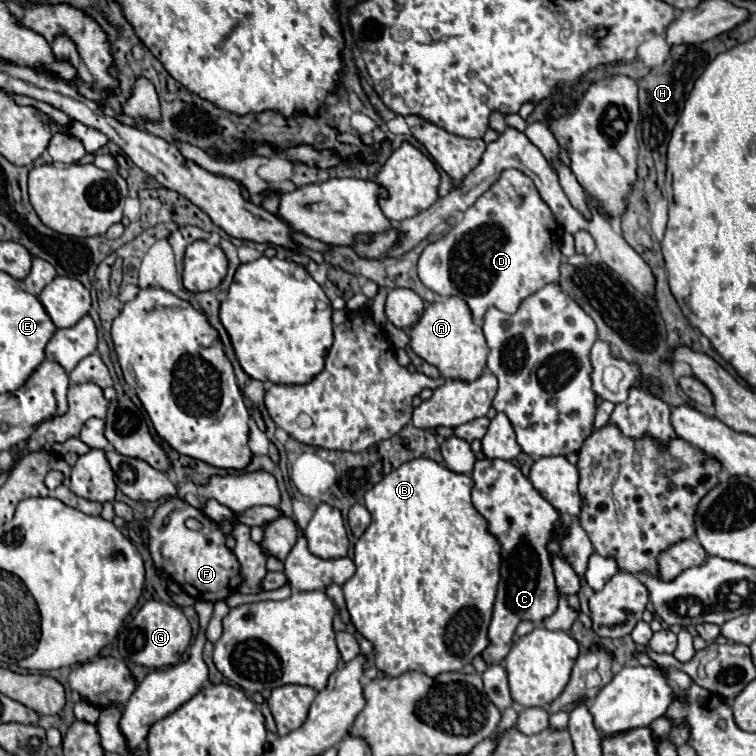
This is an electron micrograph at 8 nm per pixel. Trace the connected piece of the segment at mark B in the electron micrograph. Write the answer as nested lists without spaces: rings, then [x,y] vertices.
[[[415,458],[405,464],[401,464],[397,470],[387,474],[377,486],[373,486],[365,494],[365,506],[371,514],[371,524],[365,530],[365,534],[355,542],[355,552],[353,552],[353,562],[357,566],[353,578],[349,578],[343,584],[345,592],[345,602],[347,602],[347,612],[357,628],[357,632],[367,638],[373,644],[373,654],[375,654],[375,666],[387,676],[399,676],[403,672],[423,672],[427,676],[437,676],[443,672],[461,672],[471,660],[481,654],[489,646],[487,638],[487,628],[491,622],[491,612],[493,612],[493,600],[495,600],[495,590],[499,582],[499,542],[487,532],[487,522],[483,516],[477,514],[477,510],[471,504],[471,488],[473,480],[471,476],[465,474],[455,474],[437,462],[429,458]]]

